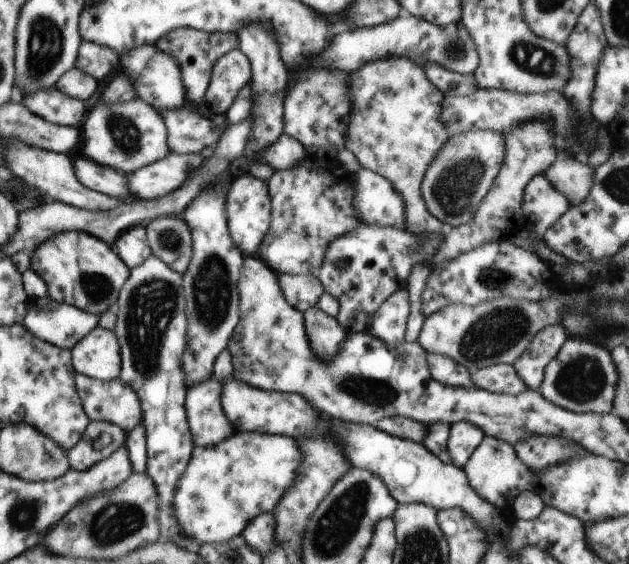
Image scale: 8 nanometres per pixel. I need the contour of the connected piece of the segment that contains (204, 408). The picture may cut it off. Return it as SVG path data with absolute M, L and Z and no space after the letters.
M213 376L204 383L187 387L184 407L197 447L215 446L233 434L234 428L219 404L221 387L222 383Z

